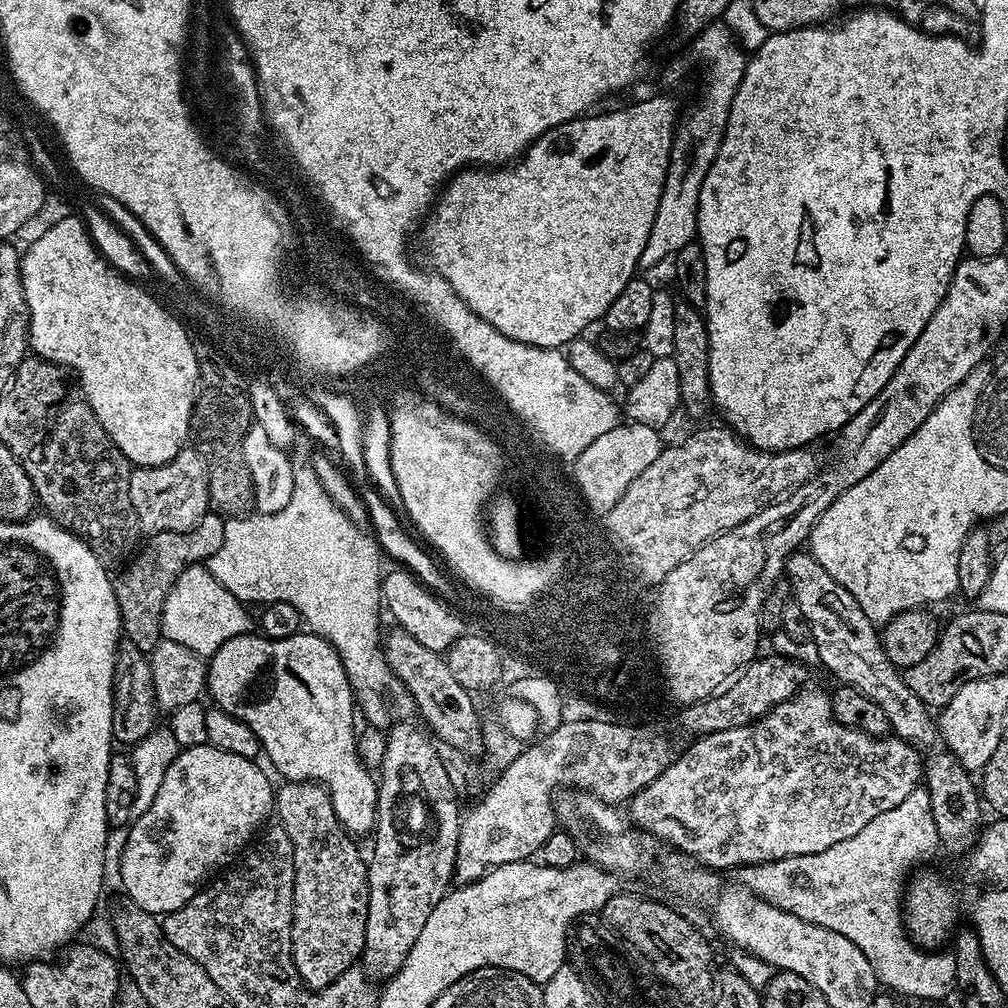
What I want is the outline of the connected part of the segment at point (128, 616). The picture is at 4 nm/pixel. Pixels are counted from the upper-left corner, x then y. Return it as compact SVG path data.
M209 510L190 530L185 532L153 532L143 541L142 547L119 569L120 577L114 580L116 601L120 611L123 635L138 650L151 654L162 639L160 623L162 610L178 574L191 564L204 564L222 546L225 517Z

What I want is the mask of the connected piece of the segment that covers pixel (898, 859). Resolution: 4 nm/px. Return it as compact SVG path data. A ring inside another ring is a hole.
M918 787L906 794L905 800L898 802L894 810L878 814L878 818L870 818L870 822L866 822L866 826L858 830L858 834L842 838L842 842L834 842L834 846L818 854L791 856L771 860L769 864L741 867L738 872L739 883L757 898L773 904L775 908L786 910L826 930L834 930L834 934L842 934L842 938L850 938L850 942L854 942L854 946L858 946L858 950L866 954L870 966L876 971L877 981L882 982L883 987L885 984L889 993L897 997L913 996L916 1000L944 1000L951 992L953 995L957 991L958 970L954 958L951 954L929 954L925 949L913 944L906 931L902 911L906 881L910 873L920 866L915 864L922 863L932 851L937 851L939 843L936 823L930 818L929 809L926 807L925 789ZM896 960L904 968L896 968Z

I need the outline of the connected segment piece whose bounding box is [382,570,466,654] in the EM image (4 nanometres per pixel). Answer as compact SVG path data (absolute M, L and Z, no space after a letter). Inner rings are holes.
M398 570L383 577L382 604L390 615L396 619L395 623L408 634L418 638L422 646L429 650L444 654L459 636L465 635L465 617L456 608L449 606L440 599L432 589L427 588L412 572Z

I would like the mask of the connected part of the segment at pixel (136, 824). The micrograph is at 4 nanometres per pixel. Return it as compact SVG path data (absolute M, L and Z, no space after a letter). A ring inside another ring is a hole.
M209 742L193 748L181 747L178 758L170 762L170 770L162 774L162 786L158 786L154 802L127 829L124 853L120 856L120 884L131 903L157 918L178 910L196 896L227 856L234 855L256 831L265 827L264 819L274 812L274 784L258 764L255 759L227 753Z

